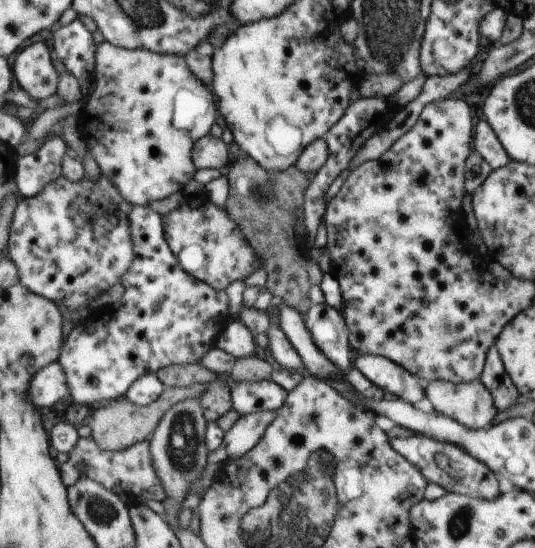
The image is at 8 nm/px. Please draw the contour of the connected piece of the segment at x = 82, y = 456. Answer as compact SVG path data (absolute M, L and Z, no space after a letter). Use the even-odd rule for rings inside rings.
M93 436L80 438L78 446L70 452L69 460L61 467L62 475L68 487L73 486L80 477L93 478L101 484L115 490L121 497L125 497L131 507L139 504L159 500L165 502L169 500L169 494L165 490L165 482L159 478L155 470L155 460L153 460L153 442L145 440L125 450L103 450ZM77 465L83 465L84 471L78 473Z

